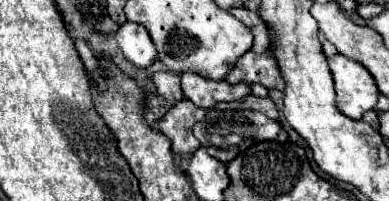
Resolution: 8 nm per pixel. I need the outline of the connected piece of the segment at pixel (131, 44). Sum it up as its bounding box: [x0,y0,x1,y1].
[115,23,157,67]

